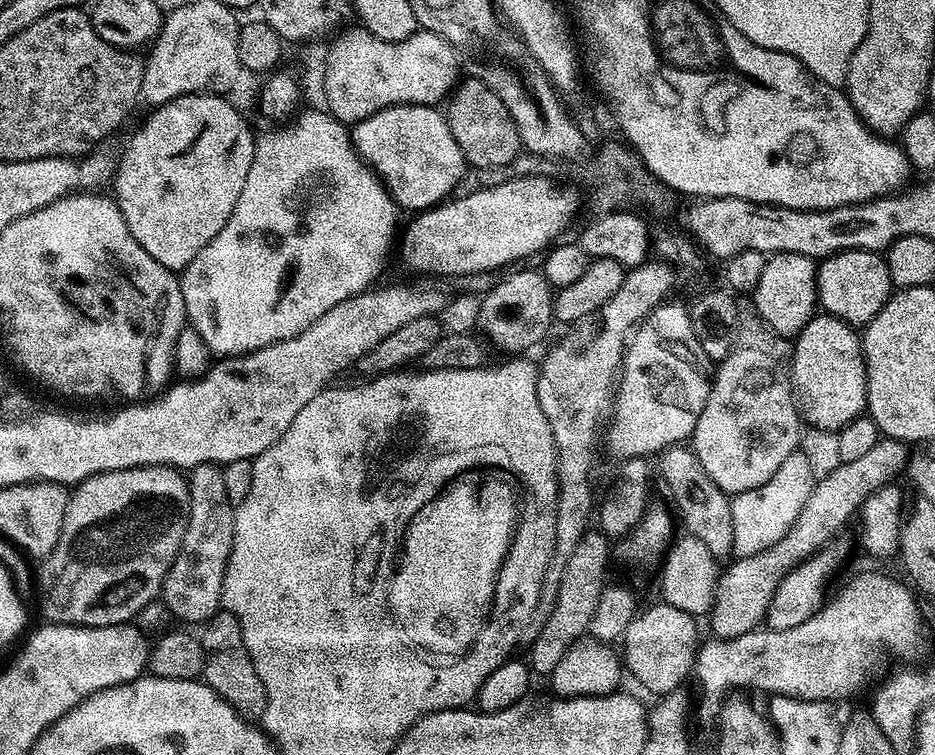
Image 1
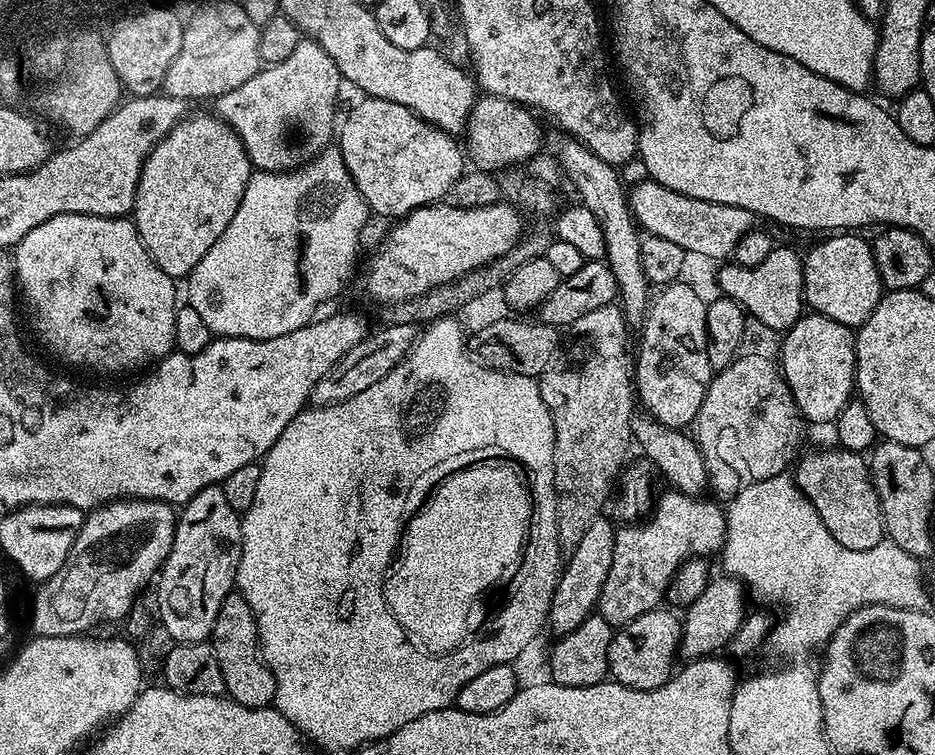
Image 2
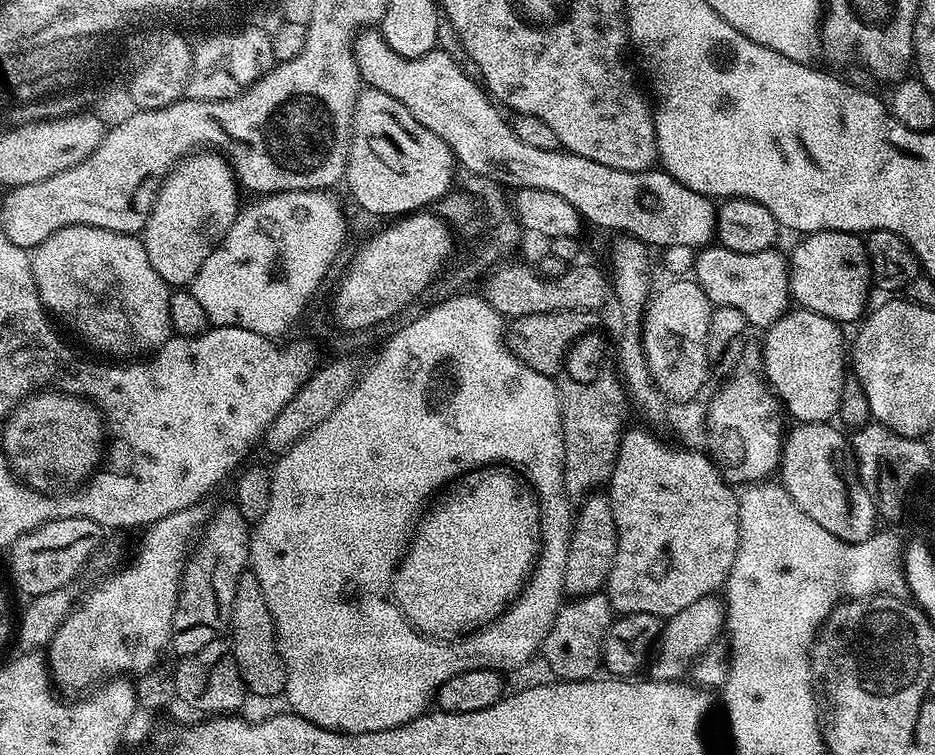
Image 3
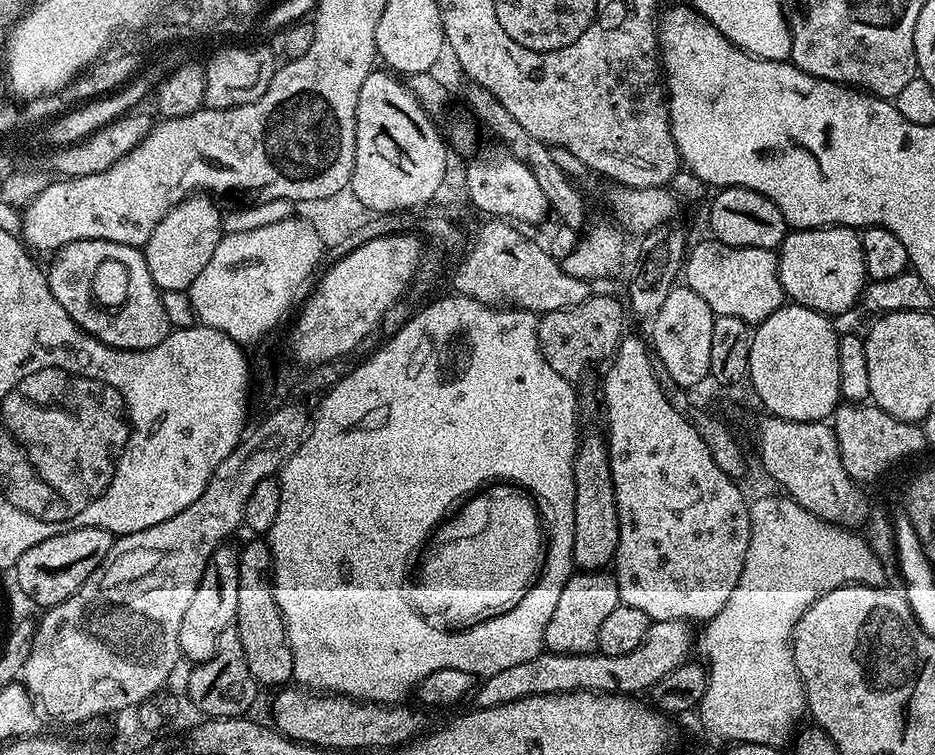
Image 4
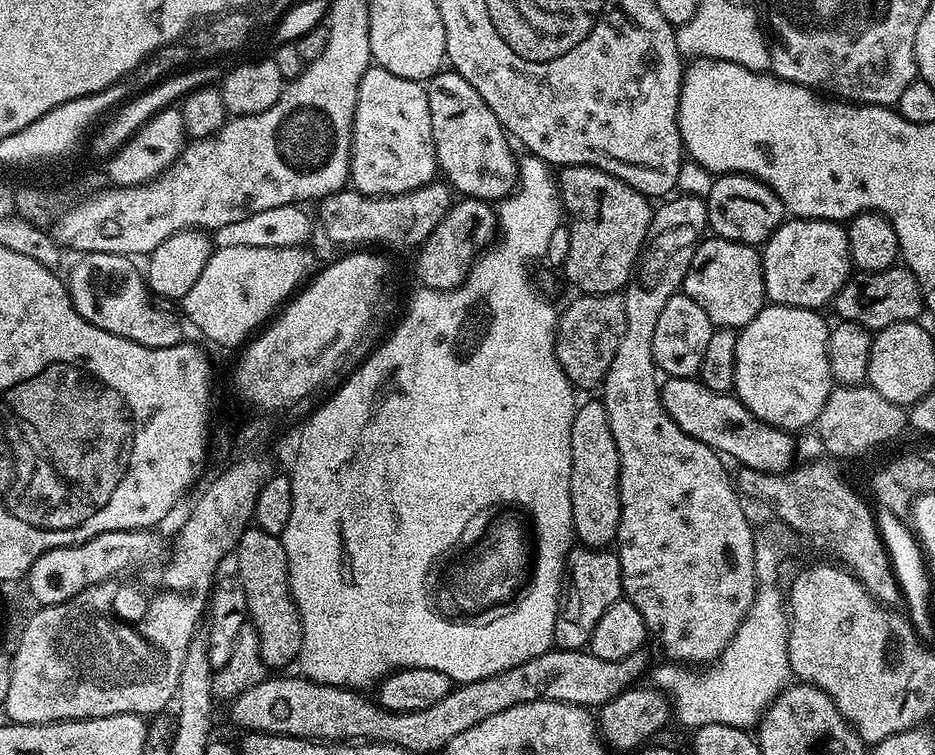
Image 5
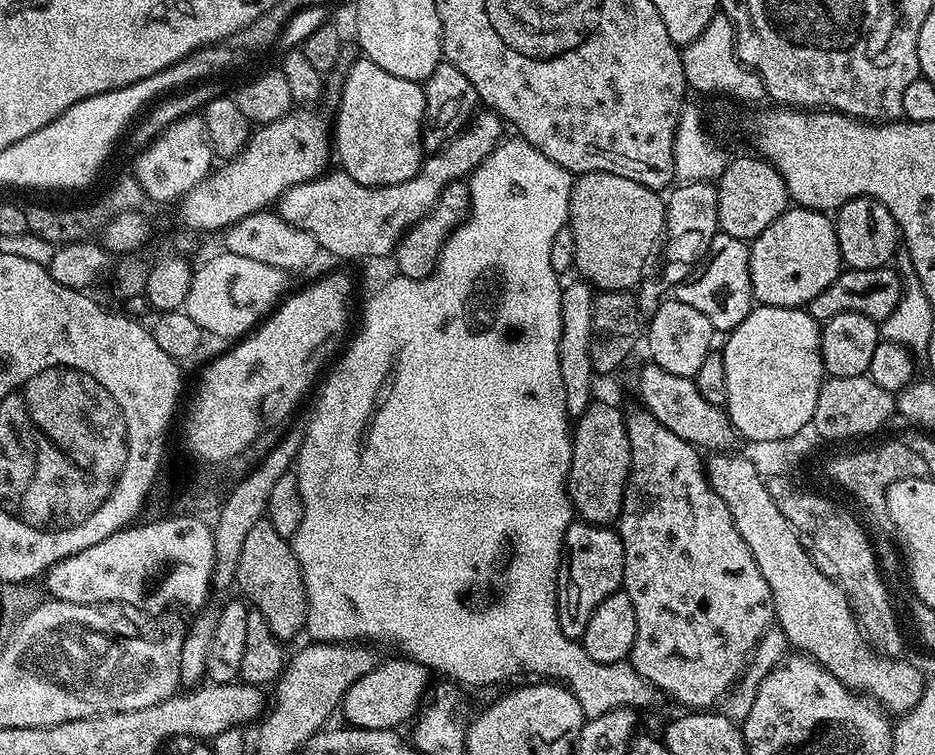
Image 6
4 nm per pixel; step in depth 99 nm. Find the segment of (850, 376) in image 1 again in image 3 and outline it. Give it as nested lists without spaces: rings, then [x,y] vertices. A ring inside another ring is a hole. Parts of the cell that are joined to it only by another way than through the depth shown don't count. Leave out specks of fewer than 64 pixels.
[[[789,310],[784,313],[784,317],[778,322],[771,324],[768,329],[763,333],[764,346],[762,345],[762,361],[764,360],[764,372],[762,371],[763,379],[770,387],[772,392],[775,393],[779,403],[793,416],[793,421],[803,422],[806,424],[823,424],[831,421],[836,416],[838,410],[838,402],[842,398],[842,382],[846,375],[846,336],[842,333],[841,325],[837,324],[836,321],[826,318],[822,314],[814,314],[813,312],[805,312],[803,310]]]

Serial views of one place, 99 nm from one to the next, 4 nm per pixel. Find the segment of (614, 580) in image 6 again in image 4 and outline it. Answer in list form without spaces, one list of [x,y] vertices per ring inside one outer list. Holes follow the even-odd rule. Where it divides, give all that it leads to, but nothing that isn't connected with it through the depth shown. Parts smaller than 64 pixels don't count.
[[[577,571],[569,576],[562,586],[562,594],[558,594],[558,606],[554,606],[554,615],[550,622],[546,622],[545,649],[558,654],[578,656],[591,653],[596,648],[598,630],[602,630],[602,622],[620,603],[618,582],[611,571]]]

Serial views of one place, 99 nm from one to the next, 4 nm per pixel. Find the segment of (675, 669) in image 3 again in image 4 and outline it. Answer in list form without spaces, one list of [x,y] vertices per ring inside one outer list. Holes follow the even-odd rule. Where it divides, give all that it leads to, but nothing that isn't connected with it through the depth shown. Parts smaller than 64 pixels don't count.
[[[684,620],[651,621],[646,637],[638,644],[637,649],[626,655],[608,656],[591,652],[578,656],[547,650],[539,652],[526,662],[518,662],[518,666],[509,666],[507,670],[498,670],[498,674],[483,677],[474,692],[475,707],[506,706],[522,698],[577,690],[605,695],[640,694],[636,692],[652,689],[677,667],[687,663],[692,646],[691,628],[693,627]]]

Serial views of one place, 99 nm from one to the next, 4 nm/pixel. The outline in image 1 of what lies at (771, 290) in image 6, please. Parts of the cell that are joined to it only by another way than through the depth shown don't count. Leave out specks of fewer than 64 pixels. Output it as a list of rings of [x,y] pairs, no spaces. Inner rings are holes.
[[[846,250],[825,256],[816,269],[816,298],[829,316],[837,316],[853,326],[867,326],[892,297],[894,285],[887,259],[881,253]]]

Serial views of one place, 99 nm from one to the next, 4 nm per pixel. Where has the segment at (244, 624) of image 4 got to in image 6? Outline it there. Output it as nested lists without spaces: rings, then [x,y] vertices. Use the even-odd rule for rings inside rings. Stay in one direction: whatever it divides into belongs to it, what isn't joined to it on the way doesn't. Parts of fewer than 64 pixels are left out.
[[[258,523],[254,530],[250,530],[250,534],[246,534],[246,542],[242,542],[242,558],[238,558],[236,584],[244,591],[243,599],[255,611],[260,612],[262,618],[266,618],[266,626],[270,626],[270,630],[281,642],[289,642],[288,640],[294,639],[299,632],[305,631],[308,623],[308,595],[304,589],[304,575],[291,543],[285,536],[278,534],[278,530],[274,530],[272,524]]]

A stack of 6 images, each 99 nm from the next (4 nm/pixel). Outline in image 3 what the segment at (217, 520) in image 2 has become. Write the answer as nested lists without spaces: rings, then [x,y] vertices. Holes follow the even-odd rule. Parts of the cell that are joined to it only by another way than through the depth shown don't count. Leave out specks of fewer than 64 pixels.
[[[228,502],[209,515],[188,561],[184,563],[184,574],[180,578],[180,593],[172,619],[170,641],[171,651],[176,651],[177,657],[198,654],[204,646],[210,646],[210,642],[225,635],[232,619],[232,603],[238,578],[249,567],[249,535],[250,521],[242,518],[235,503]]]

